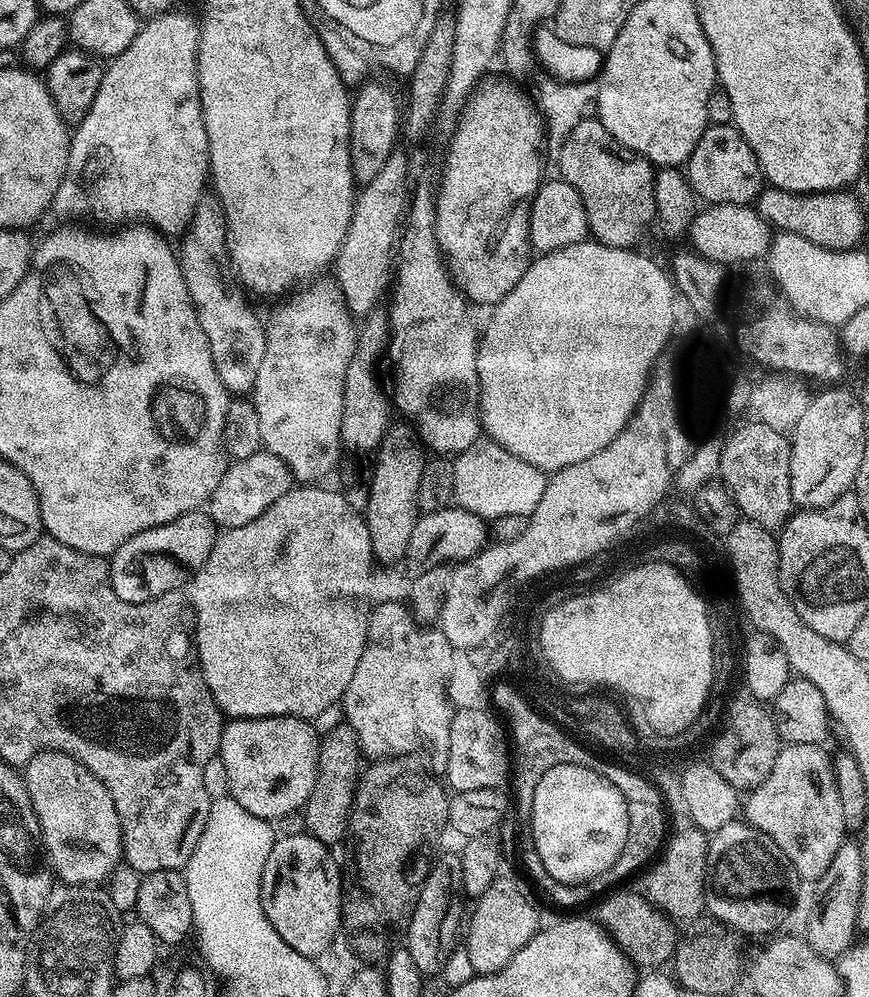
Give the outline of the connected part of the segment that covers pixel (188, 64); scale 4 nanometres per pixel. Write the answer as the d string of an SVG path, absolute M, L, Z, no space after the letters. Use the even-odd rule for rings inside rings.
M178 10L164 12L161 16L153 16L147 22L141 23L140 30L136 33L134 42L130 42L130 46L126 46L126 50L122 50L122 54L111 57L109 64L112 65L107 65L107 67L104 68L104 77L98 86L98 94L94 94L94 106L90 106L90 110L86 114L86 118L82 118L82 122L75 125L74 131L71 133L72 145L70 146L70 158L68 159L68 165L66 166L66 174L62 178L62 186L58 186L58 194L54 194L54 202L51 207L51 211L53 213L89 212L92 216L100 216L106 220L124 220L120 222L126 222L129 220L145 220L169 238L179 237L181 233L187 229L189 221L192 220L194 210L197 205L201 203L202 196L200 196L200 194L204 190L204 183L205 186L209 183L210 169L208 167L208 139L206 138L206 126L204 125L204 119L202 118L202 102L200 101L200 87L198 86L198 62L196 61L196 55L198 54L198 42L200 41L200 25L195 19L192 21L190 17L180 14L179 12L180 11Z

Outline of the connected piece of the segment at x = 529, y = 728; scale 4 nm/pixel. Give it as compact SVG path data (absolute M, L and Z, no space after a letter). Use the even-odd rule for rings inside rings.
M497 683L491 691L492 700L496 703L495 711L506 721L506 728L510 733L510 792L514 797L514 816L516 812L514 840L519 845L524 841L524 836L532 836L534 790L542 774L556 766L556 760L568 760L564 744L568 744L569 733L547 715L537 711L513 685Z

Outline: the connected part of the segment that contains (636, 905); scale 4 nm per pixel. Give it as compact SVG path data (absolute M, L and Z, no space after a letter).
M613 891L599 901L599 904L601 903L600 916L598 915L599 923L603 924L609 935L627 953L629 959L641 969L652 970L657 966L664 966L667 960L669 963L675 957L678 943L675 928L677 925L673 918L665 912L658 916L656 905L639 891L620 891Z

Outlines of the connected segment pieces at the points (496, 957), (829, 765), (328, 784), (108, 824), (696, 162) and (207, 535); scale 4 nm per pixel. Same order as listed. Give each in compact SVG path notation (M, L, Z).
M523 875L520 876L497 876L482 895L475 897L473 904L476 905L473 908L471 905L462 947L466 954L470 954L470 962L478 976L502 970L502 966L506 966L506 962L510 962L510 958L514 958L514 954L518 954L518 950L522 950L522 946L526 946L526 942L530 942L530 938L534 938L542 927L540 912L532 897L533 885Z
M785 743L766 782L751 789L742 804L743 819L778 842L800 880L822 878L839 848L846 843L834 760L824 750L818 744Z
M347 722L340 723L336 729L322 736L314 790L310 790L310 798L302 809L307 835L318 842L335 846L340 839L345 839L348 819L352 816L352 803L356 797L356 786L362 775L360 760L362 761L362 753L358 734L354 734Z
M45 750L23 765L24 785L40 823L47 863L66 884L99 885L122 860L122 832L110 790L74 758Z
M712 124L698 138L698 146L686 162L686 175L692 191L701 201L713 204L751 205L759 197L766 181L754 150L732 124Z
M204 510L187 512L174 518L174 522L134 534L134 538L122 542L122 546L118 546L118 550L110 557L114 594L118 594L122 602L141 604L183 589L192 573L201 568L206 558L210 558L210 550L214 550L217 535L217 524Z

